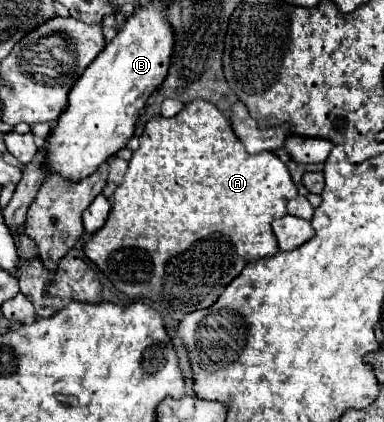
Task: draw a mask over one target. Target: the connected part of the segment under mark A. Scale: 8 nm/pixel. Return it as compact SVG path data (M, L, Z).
M197 99L197 101L189 103L189 105L185 105L181 109L181 113L171 117L171 119L153 117L145 125L145 131L139 137L139 143L141 145L133 153L133 159L129 161L129 169L127 169L121 185L117 187L117 191L113 195L109 219L105 221L105 225L99 231L95 231L91 235L89 241L85 241L83 251L105 273L105 277L115 285L115 289L125 293L131 299L149 301L149 305L153 305L153 309L157 309L161 313L169 313L169 315L185 315L185 313L193 313L197 309L207 309L219 299L221 291L243 271L243 267L249 261L257 261L257 259L275 255L279 251L277 239L275 239L275 235L271 231L271 223L275 219L287 215L287 203L293 197L297 197L297 187L295 187L295 183L293 183L293 179L289 175L287 165L275 153L265 151L265 153L249 155L245 151L245 147L241 145L241 141L235 137L229 119L215 105L211 105L211 103L207 103L203 99Z

